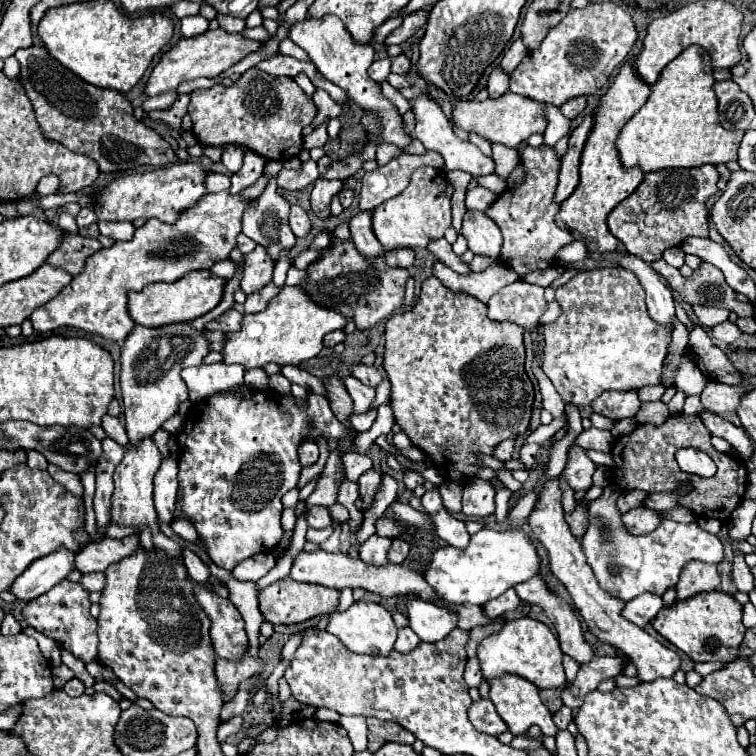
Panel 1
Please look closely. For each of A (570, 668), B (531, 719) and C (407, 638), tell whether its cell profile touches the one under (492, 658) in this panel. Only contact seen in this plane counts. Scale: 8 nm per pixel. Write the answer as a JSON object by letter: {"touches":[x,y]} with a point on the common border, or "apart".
{"A":{"touches":[563,668]},"B":{"touches":[518,675]},"C":"apart"}

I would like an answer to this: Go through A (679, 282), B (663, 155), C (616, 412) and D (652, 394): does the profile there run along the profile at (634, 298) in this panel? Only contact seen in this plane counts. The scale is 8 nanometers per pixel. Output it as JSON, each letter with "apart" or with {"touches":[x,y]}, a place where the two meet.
{"A":"apart","B":"apart","C":{"touches":[610,390]},"D":{"touches":[648,385]}}

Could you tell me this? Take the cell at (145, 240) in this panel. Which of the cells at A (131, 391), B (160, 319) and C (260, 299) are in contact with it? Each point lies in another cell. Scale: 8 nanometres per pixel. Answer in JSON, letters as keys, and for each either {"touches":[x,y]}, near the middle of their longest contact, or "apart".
{"A":{"touches":[128,334]},"B":{"touches":[156,282]},"C":"apart"}

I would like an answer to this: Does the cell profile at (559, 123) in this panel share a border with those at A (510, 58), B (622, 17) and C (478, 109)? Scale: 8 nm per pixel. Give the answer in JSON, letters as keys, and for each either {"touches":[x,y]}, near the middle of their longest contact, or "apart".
{"A":"apart","B":{"touches":[552,105]},"C":{"touches":[546,117]}}

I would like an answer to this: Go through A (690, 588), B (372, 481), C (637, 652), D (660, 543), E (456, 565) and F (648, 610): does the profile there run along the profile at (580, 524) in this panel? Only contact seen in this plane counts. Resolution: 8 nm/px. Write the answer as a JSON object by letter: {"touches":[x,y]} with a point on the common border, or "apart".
{"A":"apart","B":"apart","C":{"touches":[569,528]},"D":{"touches":[588,520]},"E":"apart","F":"apart"}

